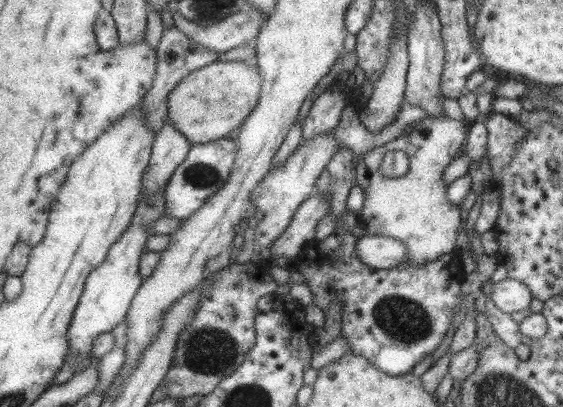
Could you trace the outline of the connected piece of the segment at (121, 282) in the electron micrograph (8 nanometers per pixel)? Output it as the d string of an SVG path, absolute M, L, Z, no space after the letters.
M162 189L156 190L153 195L148 192L143 198L139 198L134 217L120 238L108 248L108 254L104 261L97 265L86 277L82 293L78 299L78 305L74 308L72 319L68 325L66 338L68 349L64 357L64 365L58 369L52 381L56 385L62 385L74 375L74 362L80 356L90 354L90 344L98 334L108 332L125 319L126 312L136 289L142 285L143 279L138 274L138 261L144 252L144 243L150 235L150 223L164 217L165 199Z

